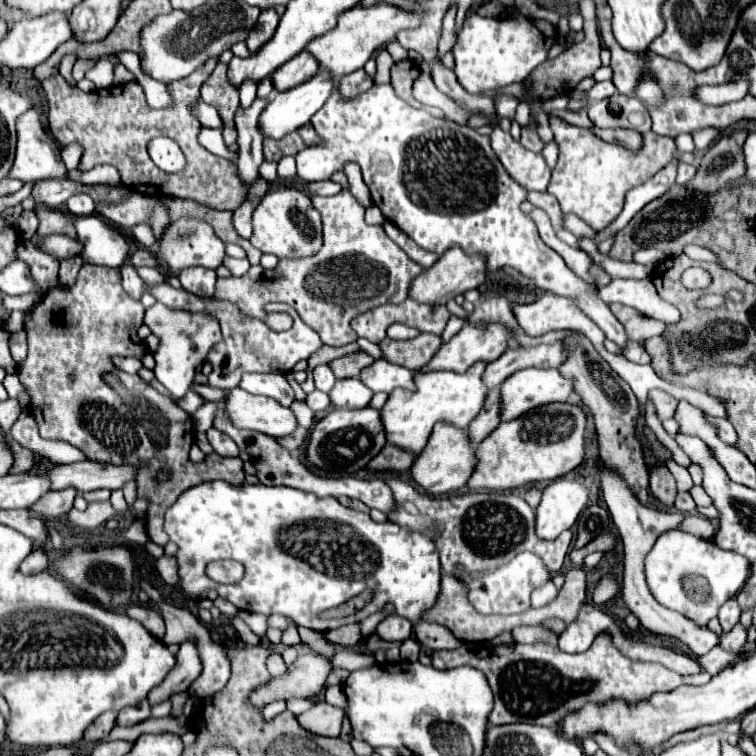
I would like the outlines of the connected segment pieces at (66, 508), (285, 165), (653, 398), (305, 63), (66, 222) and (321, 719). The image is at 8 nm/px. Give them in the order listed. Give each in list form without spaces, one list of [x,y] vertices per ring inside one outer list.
[[[76,490],[48,492],[38,502],[34,502],[28,510],[42,518],[58,518],[58,516],[64,516],[70,512],[74,498],[76,498]]]
[[[284,156],[278,162],[278,176],[282,176],[282,180],[294,180],[296,178],[296,160],[292,156]]]
[[[650,390],[650,392],[648,392],[648,400],[654,404],[656,416],[658,416],[660,420],[672,418],[672,414],[674,414],[674,410],[676,410],[676,404],[678,404],[678,402],[676,402],[670,394],[666,394],[664,390]]]
[[[302,52],[298,54],[294,60],[290,60],[286,66],[280,66],[274,74],[272,74],[272,84],[274,84],[274,90],[278,92],[286,92],[286,90],[292,90],[300,84],[304,84],[308,78],[312,78],[314,74],[318,72],[318,62]]]
[[[38,204],[36,206],[36,214],[38,214],[38,220],[40,220],[38,234],[42,234],[42,236],[48,236],[48,234],[68,234],[68,236],[74,236],[76,234],[76,228],[72,226],[70,218],[66,218],[64,212],[58,212],[52,206],[46,206],[46,204],[40,206]]]
[[[316,702],[310,710],[296,716],[298,724],[304,730],[316,736],[330,736],[330,738],[336,738],[340,734],[342,718],[344,718],[344,712],[328,702]]]

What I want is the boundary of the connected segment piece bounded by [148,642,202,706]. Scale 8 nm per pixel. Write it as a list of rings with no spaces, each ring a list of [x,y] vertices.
[[[192,642],[180,644],[180,650],[176,654],[176,666],[168,672],[164,682],[156,686],[154,690],[150,690],[148,694],[150,706],[168,700],[168,696],[176,692],[188,690],[190,684],[200,676],[200,672],[202,672],[202,662],[200,662],[196,646]]]

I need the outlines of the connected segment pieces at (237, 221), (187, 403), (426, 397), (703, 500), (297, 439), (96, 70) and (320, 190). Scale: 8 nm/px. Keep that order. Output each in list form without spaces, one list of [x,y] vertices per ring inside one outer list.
[[[246,196],[246,200],[234,210],[234,226],[242,238],[252,236],[252,210],[258,206],[258,202],[260,202],[258,196],[256,198]]]
[[[188,390],[188,394],[184,394],[184,398],[180,398],[176,404],[178,404],[182,410],[186,410],[188,414],[192,414],[192,412],[196,412],[196,410],[204,404],[204,400],[202,400],[194,390]]]
[[[476,362],[464,374],[456,372],[416,372],[416,390],[392,390],[386,404],[380,408],[382,424],[386,432],[386,442],[408,450],[412,454],[420,454],[432,434],[436,422],[446,422],[456,428],[466,428],[478,410],[484,406],[484,398],[488,394],[482,384],[482,370],[486,362]]]
[[[694,485],[689,492],[697,507],[712,505],[712,499],[706,494],[701,485]]]
[[[298,426],[292,434],[282,436],[282,438],[276,438],[276,440],[278,440],[286,450],[290,450],[290,452],[298,452],[300,446],[304,444],[304,440],[306,440],[306,434],[308,434],[308,430],[302,428],[302,426]]]
[[[108,58],[96,62],[92,70],[86,72],[86,78],[96,84],[96,88],[110,88],[114,86],[114,64]]]
[[[324,180],[324,182],[312,182],[312,184],[306,184],[308,192],[310,194],[316,194],[316,196],[330,196],[330,194],[336,194],[342,190],[340,184],[332,182],[332,180]]]

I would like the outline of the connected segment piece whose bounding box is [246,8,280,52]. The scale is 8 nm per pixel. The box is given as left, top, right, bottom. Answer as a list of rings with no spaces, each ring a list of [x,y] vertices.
[[[266,8],[260,12],[258,24],[246,36],[246,46],[250,52],[256,52],[274,34],[274,26],[278,26],[278,20],[280,16],[274,8]]]

